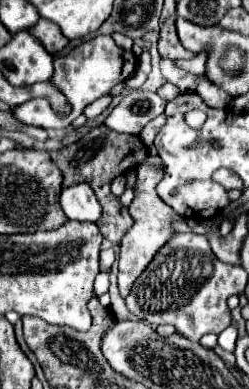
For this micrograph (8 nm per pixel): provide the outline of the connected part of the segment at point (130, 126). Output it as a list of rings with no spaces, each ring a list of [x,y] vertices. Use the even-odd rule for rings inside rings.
[[[131,91],[121,99],[121,103],[111,111],[105,125],[117,133],[139,135],[143,127],[165,111],[167,101],[157,93],[149,91]]]

